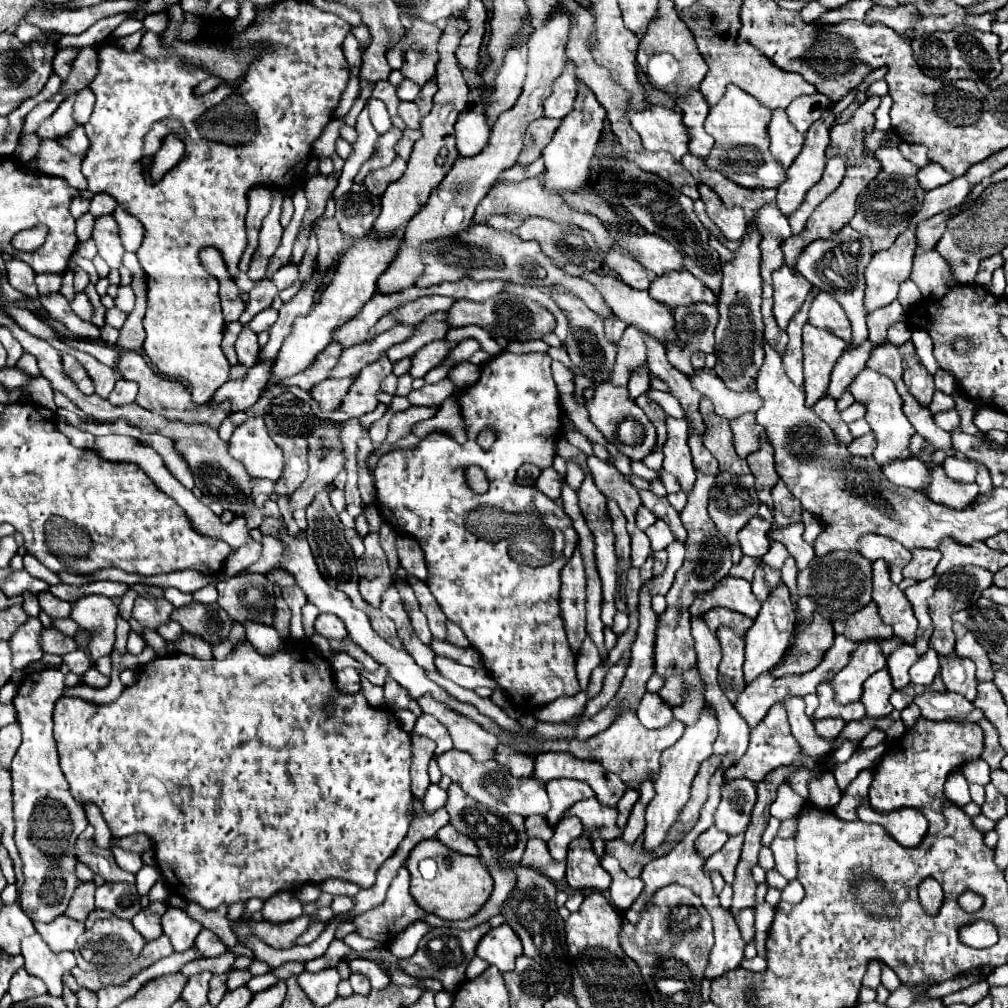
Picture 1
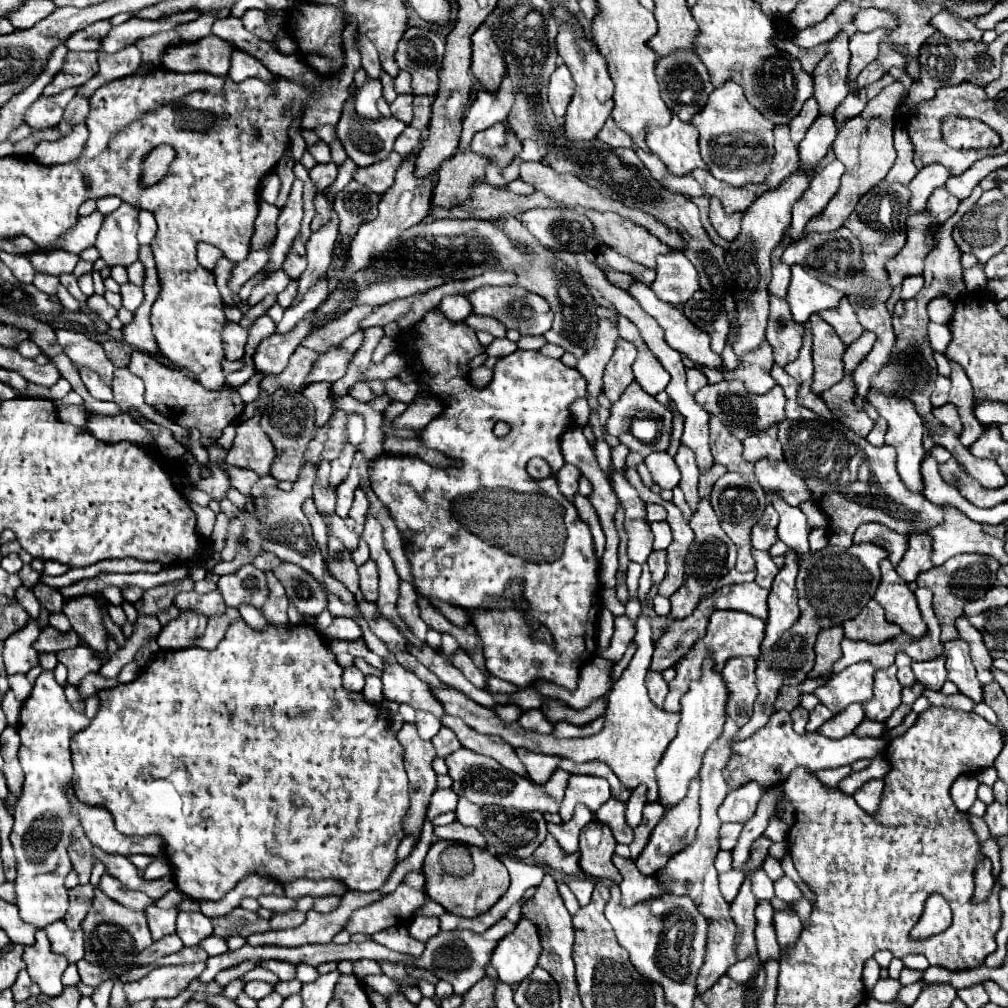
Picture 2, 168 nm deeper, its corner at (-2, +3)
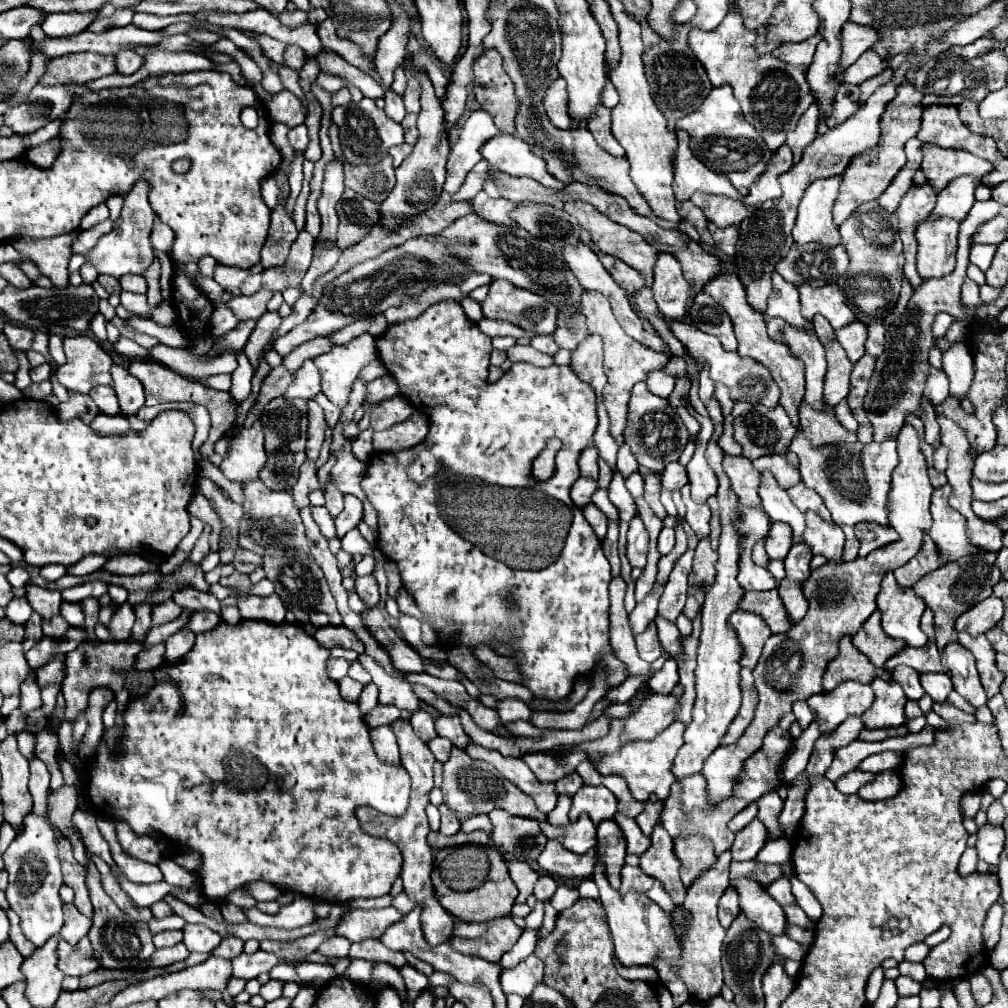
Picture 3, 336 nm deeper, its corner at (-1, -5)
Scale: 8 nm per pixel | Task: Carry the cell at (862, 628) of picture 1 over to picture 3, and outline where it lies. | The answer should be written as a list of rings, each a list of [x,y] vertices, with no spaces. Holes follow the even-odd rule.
[[[874,610],[874,614],[862,624],[862,630],[852,636],[852,644],[878,668],[884,668],[884,662],[906,646],[902,640],[894,640],[882,630],[878,610]]]

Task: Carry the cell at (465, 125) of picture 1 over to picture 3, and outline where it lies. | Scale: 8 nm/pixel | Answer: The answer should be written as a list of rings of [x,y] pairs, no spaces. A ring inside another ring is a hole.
[[[498,134],[496,138],[490,138],[480,148],[480,154],[494,170],[506,172],[510,176],[528,176],[548,188],[564,186],[562,182],[558,182],[556,178],[552,178],[548,174],[544,160],[534,156],[530,152],[530,146],[524,140],[520,140],[518,136]]]

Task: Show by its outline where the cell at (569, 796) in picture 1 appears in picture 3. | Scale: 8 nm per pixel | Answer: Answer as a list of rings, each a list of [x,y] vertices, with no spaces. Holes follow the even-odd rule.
[[[582,786],[572,796],[570,822],[576,822],[580,814],[588,814],[596,826],[604,820],[610,820],[616,814],[614,794],[604,786]]]

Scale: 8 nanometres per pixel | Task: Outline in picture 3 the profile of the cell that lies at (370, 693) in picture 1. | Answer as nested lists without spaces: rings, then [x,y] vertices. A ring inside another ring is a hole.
[[[370,682],[370,684],[366,684],[364,690],[362,690],[360,700],[358,700],[358,706],[360,706],[360,710],[362,710],[364,714],[368,714],[372,708],[376,708],[376,704],[378,704],[378,688]]]

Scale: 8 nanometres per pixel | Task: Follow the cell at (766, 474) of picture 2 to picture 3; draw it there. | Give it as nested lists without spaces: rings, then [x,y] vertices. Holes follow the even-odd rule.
[[[800,482],[800,484],[796,484],[796,486],[792,486],[792,488],[788,488],[788,494],[790,494],[792,502],[798,506],[798,510],[802,510],[802,512],[814,510],[814,512],[816,512],[816,514],[820,514],[822,518],[830,520],[830,512],[826,510],[826,506],[824,506],[822,498],[820,498],[814,490],[806,488],[802,482]]]

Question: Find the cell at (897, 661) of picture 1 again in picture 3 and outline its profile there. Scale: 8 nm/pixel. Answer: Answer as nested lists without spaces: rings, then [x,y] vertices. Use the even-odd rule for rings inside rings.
[[[896,666],[892,672],[892,678],[898,680],[910,700],[920,700],[924,696],[924,690],[918,680],[918,672],[910,666]]]

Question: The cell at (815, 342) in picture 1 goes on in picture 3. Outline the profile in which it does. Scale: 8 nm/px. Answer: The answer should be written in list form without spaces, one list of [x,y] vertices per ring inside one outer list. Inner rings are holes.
[[[816,316],[812,324],[818,340],[826,350],[826,362],[828,362],[828,370],[824,378],[824,400],[830,406],[836,406],[840,400],[848,396],[852,362],[846,358],[846,352],[842,352],[842,346],[834,336],[834,328],[826,322],[826,318]]]

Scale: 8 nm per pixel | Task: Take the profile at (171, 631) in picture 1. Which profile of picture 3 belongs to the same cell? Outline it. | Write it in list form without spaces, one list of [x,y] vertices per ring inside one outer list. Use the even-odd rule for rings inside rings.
[[[166,600],[162,604],[152,606],[152,624],[160,626],[160,624],[166,624],[166,622],[172,622],[180,614],[182,614],[182,608],[178,604],[174,604],[174,600]]]

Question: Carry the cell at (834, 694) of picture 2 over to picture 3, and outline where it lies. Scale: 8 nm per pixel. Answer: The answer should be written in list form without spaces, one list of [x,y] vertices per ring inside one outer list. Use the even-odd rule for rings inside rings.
[[[842,682],[830,692],[812,696],[808,700],[810,710],[818,718],[822,734],[832,732],[842,720],[846,720],[852,714],[862,714],[872,706],[874,692],[868,684],[862,682]]]

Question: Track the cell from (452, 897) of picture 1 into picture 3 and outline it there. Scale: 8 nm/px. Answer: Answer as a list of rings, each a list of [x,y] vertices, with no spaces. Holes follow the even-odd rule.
[[[466,846],[438,850],[438,854],[434,858],[434,870],[432,870],[434,894],[436,894],[438,902],[446,908],[446,912],[450,912],[458,920],[488,922],[488,920],[494,920],[500,916],[510,916],[514,898],[518,896],[518,890],[508,876],[504,858],[494,850],[490,850],[486,856],[488,856],[486,880],[480,886],[470,888],[470,890],[466,890]]]

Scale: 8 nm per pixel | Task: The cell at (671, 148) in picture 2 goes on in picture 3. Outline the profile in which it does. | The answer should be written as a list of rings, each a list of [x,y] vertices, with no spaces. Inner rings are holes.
[[[678,130],[678,148],[674,150],[674,194],[676,200],[690,200],[690,196],[694,192],[708,192],[708,194],[722,194],[728,198],[740,198],[744,200],[744,196],[728,182],[726,176],[716,174],[712,170],[708,170],[690,150],[688,146],[688,134]]]

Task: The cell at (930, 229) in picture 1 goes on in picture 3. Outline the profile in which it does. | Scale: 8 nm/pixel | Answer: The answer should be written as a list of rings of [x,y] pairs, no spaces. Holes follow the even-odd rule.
[[[994,198],[988,202],[975,201],[970,218],[966,222],[960,222],[960,232],[958,232],[958,252],[956,252],[956,268],[952,274],[936,278],[936,280],[924,280],[920,288],[912,294],[906,314],[898,316],[892,326],[888,326],[886,332],[886,342],[884,342],[884,352],[876,358],[876,368],[874,368],[874,378],[870,380],[870,390],[864,398],[864,410],[868,412],[868,418],[874,428],[874,440],[884,442],[890,440],[898,434],[902,428],[902,422],[908,412],[916,414],[922,418],[922,396],[924,396],[924,384],[930,374],[930,364],[928,364],[928,352],[934,346],[934,336],[932,336],[932,322],[938,312],[948,312],[956,320],[966,320],[966,312],[960,302],[960,288],[966,278],[966,266],[968,266],[968,252],[970,252],[970,236],[976,232],[976,228],[982,222],[992,220],[1000,212],[1002,204],[996,202]]]

